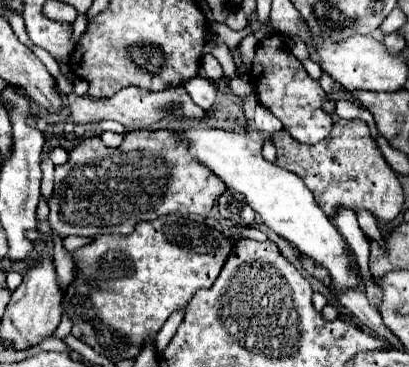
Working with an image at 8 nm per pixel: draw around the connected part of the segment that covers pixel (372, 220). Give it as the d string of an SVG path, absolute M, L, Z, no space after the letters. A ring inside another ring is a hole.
M358 211L356 213L356 217L358 217L358 223L360 223L360 229L366 233L366 237L370 237L370 239L382 239L380 237L380 229L378 229L378 225L376 225L376 217L370 213L370 211Z

